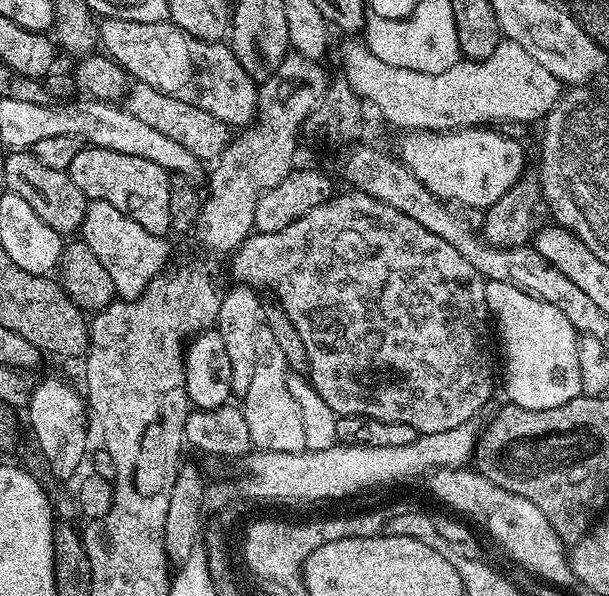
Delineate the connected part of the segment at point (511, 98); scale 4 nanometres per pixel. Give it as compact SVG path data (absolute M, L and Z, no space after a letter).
M503 39L489 57L460 61L436 75L385 65L385 61L367 48L366 42L347 43L343 47L341 73L360 99L370 106L372 103L385 122L400 127L403 133L446 133L480 125L508 123L538 124L546 120L561 98L559 79L549 73L545 65L537 65L537 61L533 61L533 57L529 57L529 53L525 53L525 49L512 39Z

